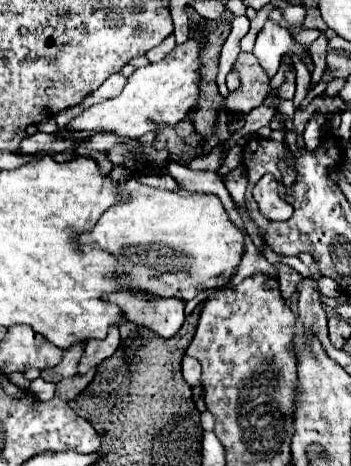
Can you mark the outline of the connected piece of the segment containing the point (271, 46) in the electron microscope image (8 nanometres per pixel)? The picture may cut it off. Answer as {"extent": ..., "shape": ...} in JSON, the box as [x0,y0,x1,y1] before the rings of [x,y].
{"extent":[253,22,311,78],"shape":[[[265,22],[265,28],[257,36],[253,54],[261,62],[261,66],[267,70],[269,78],[273,78],[275,70],[279,68],[281,56],[285,52],[297,54],[301,56],[303,61],[311,59],[309,50],[293,40],[289,32],[275,26],[275,22]]]}

